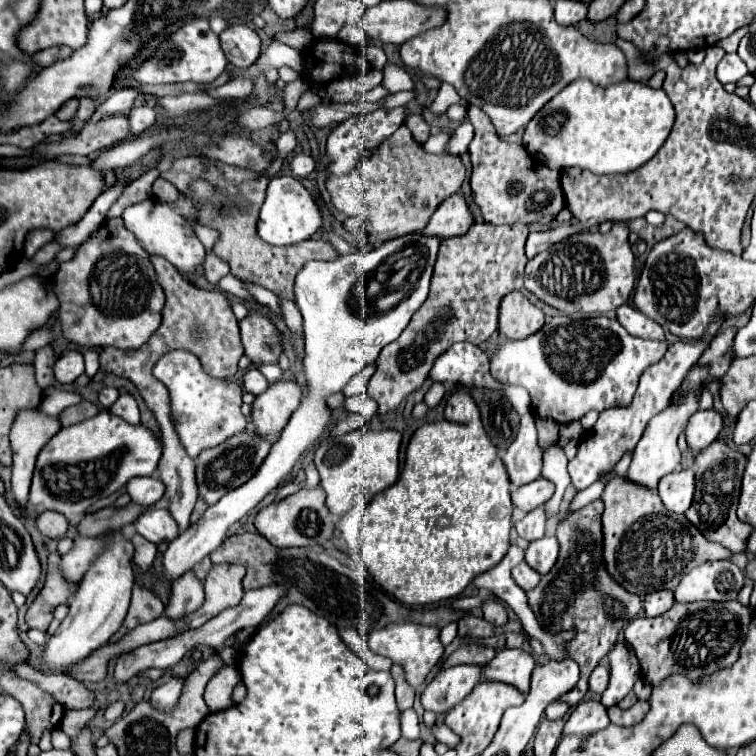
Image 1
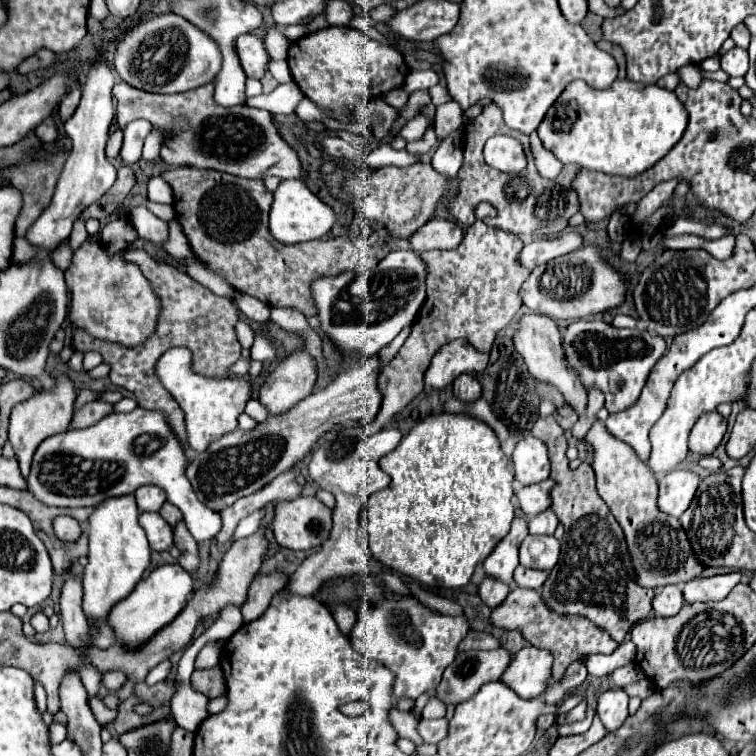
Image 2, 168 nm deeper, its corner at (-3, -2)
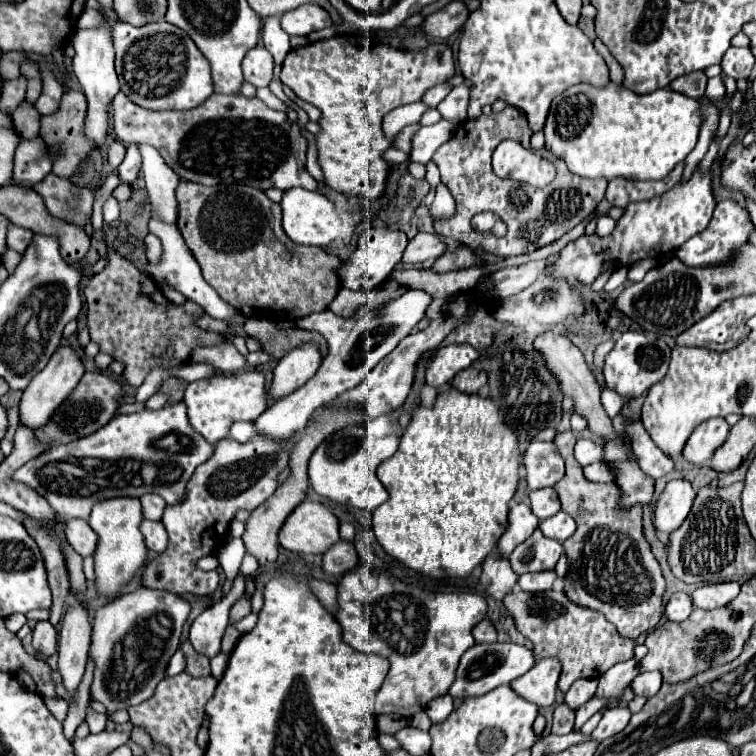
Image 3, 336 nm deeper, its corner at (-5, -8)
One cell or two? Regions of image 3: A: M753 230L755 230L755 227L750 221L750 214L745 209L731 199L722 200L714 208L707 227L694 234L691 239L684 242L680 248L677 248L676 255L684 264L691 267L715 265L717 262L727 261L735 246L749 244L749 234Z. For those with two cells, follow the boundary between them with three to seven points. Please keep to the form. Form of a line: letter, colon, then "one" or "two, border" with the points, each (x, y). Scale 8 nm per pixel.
A: one

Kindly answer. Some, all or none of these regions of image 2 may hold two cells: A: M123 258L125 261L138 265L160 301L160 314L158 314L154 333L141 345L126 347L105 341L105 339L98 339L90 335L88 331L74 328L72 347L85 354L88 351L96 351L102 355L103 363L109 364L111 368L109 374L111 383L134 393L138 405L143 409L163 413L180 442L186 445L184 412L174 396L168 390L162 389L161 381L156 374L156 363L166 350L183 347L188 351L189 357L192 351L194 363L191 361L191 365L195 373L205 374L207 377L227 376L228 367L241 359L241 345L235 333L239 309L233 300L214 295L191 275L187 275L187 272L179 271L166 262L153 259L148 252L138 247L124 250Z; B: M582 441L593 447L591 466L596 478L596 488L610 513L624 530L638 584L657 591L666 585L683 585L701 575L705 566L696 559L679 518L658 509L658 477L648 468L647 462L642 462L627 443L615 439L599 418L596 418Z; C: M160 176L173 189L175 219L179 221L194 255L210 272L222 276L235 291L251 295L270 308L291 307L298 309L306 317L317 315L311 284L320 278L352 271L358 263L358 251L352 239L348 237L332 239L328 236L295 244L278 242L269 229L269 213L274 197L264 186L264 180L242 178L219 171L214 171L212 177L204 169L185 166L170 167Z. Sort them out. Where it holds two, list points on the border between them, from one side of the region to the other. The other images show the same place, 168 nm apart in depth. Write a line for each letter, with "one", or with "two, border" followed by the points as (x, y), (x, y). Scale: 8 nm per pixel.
A: one
B: one
C: one

